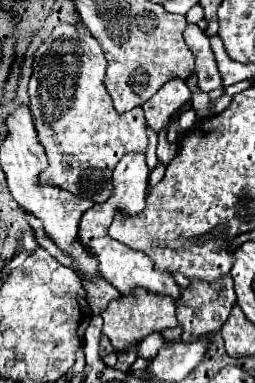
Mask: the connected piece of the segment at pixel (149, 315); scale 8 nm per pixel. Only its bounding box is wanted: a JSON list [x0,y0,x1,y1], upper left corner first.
[101,288,177,352]

